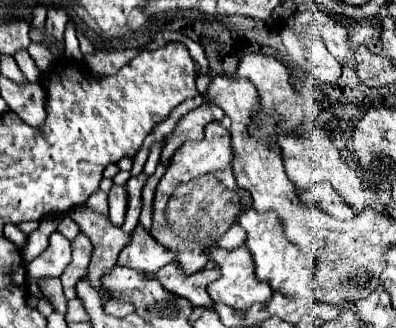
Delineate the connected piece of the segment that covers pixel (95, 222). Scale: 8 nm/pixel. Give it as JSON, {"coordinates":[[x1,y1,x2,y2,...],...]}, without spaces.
{"coordinates":[[78,206,70,212,70,218,80,226,80,230,94,242,94,254,88,268,88,280,98,290,102,302,108,302,112,294,102,286,102,276,116,266,118,254,122,248,130,244,130,236,124,234,118,226,110,224,108,218,86,210,86,206]]}

